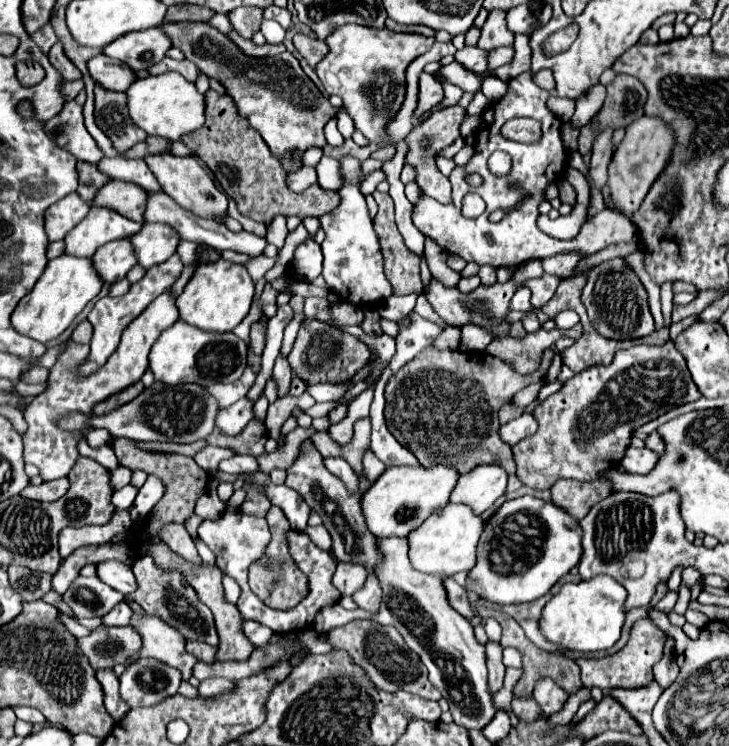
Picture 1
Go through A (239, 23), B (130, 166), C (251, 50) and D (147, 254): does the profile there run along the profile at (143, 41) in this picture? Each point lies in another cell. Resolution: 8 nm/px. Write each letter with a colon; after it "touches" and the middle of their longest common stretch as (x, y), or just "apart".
A: apart
B: apart
C: apart
D: apart

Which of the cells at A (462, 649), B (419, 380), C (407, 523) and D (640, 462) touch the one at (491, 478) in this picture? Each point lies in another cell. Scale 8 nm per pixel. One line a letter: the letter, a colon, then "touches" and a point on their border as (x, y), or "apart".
A: apart
B: touches (487, 463)
C: touches (454, 488)
D: apart

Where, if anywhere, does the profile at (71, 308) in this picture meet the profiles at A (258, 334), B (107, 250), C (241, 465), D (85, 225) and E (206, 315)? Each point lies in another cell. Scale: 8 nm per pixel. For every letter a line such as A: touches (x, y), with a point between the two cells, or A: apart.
A: apart
B: touches (97, 271)
C: apart
D: touches (77, 255)
E: apart

